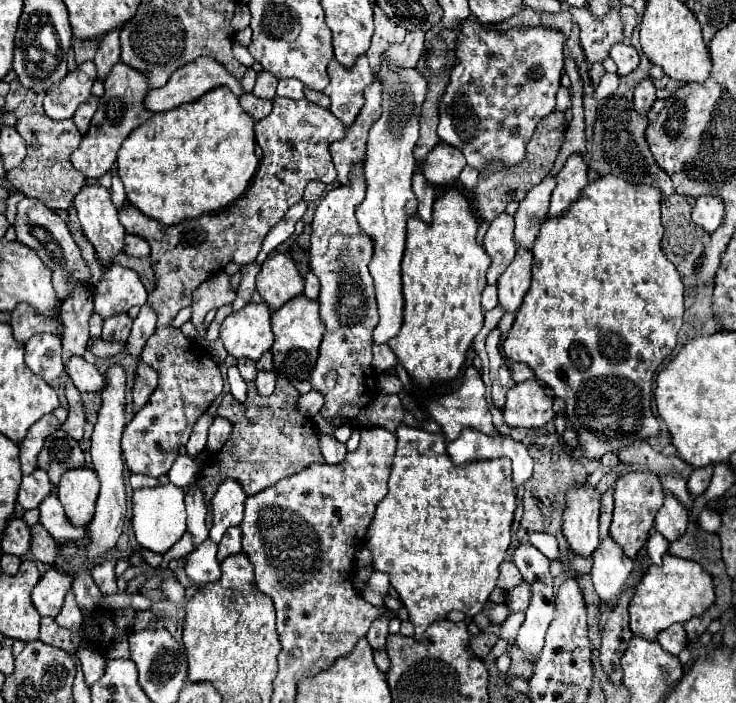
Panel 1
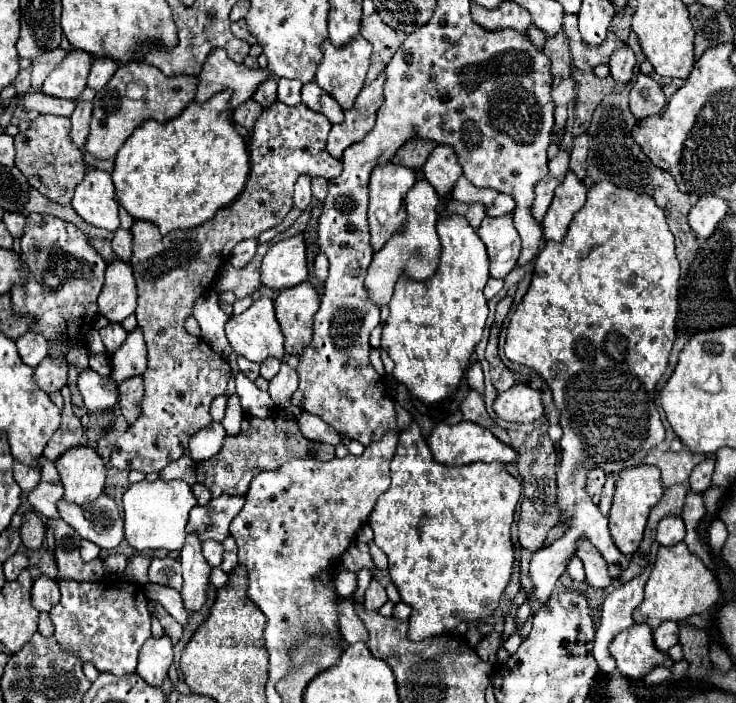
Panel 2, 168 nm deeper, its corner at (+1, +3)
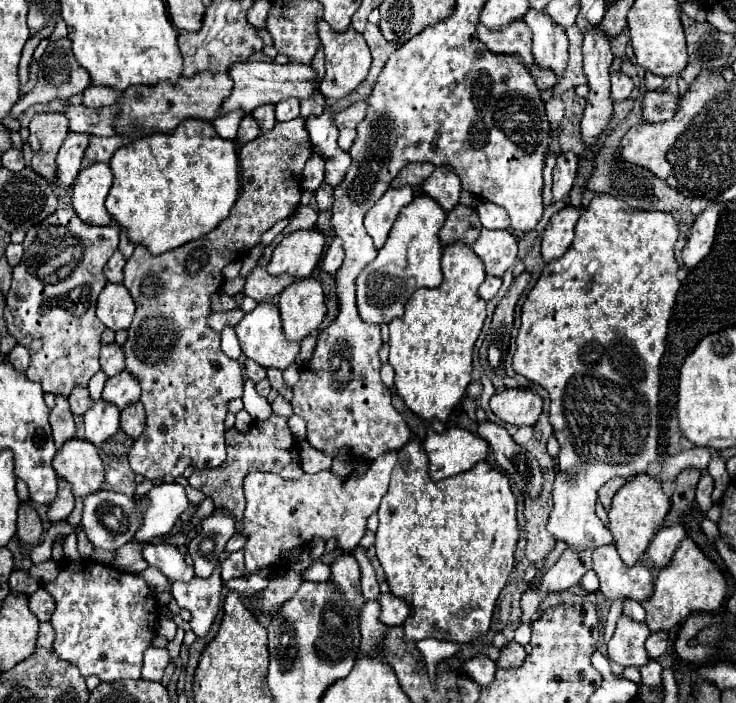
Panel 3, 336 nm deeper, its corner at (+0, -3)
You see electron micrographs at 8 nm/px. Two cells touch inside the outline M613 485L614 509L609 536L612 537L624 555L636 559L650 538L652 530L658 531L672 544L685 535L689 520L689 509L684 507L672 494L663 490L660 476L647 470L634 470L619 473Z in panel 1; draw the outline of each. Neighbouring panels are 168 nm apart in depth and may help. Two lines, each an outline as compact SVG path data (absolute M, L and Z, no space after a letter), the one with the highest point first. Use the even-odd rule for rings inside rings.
M636 469L619 473L617 478L613 485L614 509L609 536L624 551L626 557L636 559L643 546L647 544L652 530L654 530L656 513L662 507L667 493L663 490L660 476L657 473Z
M667 494L662 507L656 513L654 530L672 544L685 535L689 522L689 509L684 507L675 496Z

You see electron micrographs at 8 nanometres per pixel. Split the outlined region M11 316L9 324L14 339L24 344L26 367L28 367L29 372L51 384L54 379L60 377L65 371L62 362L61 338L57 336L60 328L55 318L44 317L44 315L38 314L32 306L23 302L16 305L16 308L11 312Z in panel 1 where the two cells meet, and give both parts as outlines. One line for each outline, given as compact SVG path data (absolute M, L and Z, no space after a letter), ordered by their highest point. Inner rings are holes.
M23 302L16 305L11 316L9 324L14 339L19 343L26 343L30 337L42 332L57 334L60 331L55 318L44 317L32 306Z
M42 332L30 337L23 344L24 362L29 372L49 384L64 373L61 338L57 334Z

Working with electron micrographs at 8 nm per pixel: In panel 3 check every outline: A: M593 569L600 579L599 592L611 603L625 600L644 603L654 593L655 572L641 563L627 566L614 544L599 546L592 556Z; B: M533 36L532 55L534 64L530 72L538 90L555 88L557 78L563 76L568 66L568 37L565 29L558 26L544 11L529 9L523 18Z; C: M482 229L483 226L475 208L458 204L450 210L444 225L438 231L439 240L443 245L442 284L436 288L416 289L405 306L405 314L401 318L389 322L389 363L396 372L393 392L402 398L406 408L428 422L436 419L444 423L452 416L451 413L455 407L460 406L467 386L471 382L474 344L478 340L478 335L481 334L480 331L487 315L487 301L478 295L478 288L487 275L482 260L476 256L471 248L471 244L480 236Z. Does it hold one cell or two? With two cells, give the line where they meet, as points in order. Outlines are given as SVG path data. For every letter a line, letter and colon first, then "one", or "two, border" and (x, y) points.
A: one
B: two, border (534, 62), (543, 68), (549, 69), (557, 77)
C: two, border (470, 245), (455, 241), (443, 247)

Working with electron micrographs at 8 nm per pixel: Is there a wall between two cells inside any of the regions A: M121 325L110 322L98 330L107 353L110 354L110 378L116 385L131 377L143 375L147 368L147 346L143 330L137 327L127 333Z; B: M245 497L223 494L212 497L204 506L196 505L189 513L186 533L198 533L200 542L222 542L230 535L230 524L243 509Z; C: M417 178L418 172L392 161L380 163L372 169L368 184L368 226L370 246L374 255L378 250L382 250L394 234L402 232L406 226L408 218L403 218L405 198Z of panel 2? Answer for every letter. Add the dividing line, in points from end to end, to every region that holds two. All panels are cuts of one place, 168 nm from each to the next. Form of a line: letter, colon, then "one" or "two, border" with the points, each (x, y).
A: two, border (127, 333), (122, 344), (110, 354)
B: one
C: one

